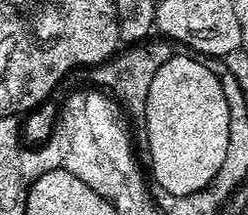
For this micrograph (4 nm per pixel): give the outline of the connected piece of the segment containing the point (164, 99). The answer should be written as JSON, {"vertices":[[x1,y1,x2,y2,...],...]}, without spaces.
{"vertices":[[191,54,186,55,172,55,171,60,165,62,165,66,161,66,161,70,157,70,157,74,153,74,153,86,149,86,149,94,147,95,147,127,145,129,147,148,151,151,151,172,155,175,156,182,159,183,158,187,162,191,168,192,169,194,177,194,178,196,204,191,214,181,217,170,221,170,221,162,225,162,225,150,229,146,229,118,231,117,229,102,225,98,222,79,218,75,214,76,202,64,202,62,204,63,202,59,196,58]]}

